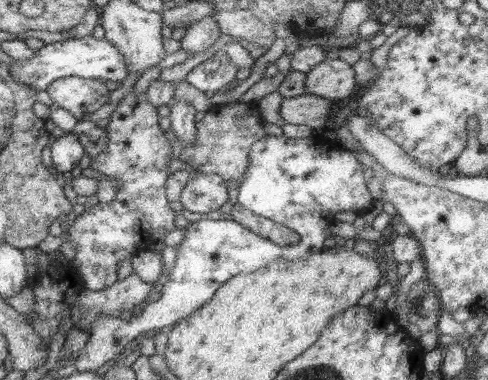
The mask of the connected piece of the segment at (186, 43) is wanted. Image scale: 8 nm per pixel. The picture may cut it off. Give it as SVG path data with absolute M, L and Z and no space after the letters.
M206 16L187 27L181 39L181 48L198 55L212 46L220 34L221 29L213 16Z

